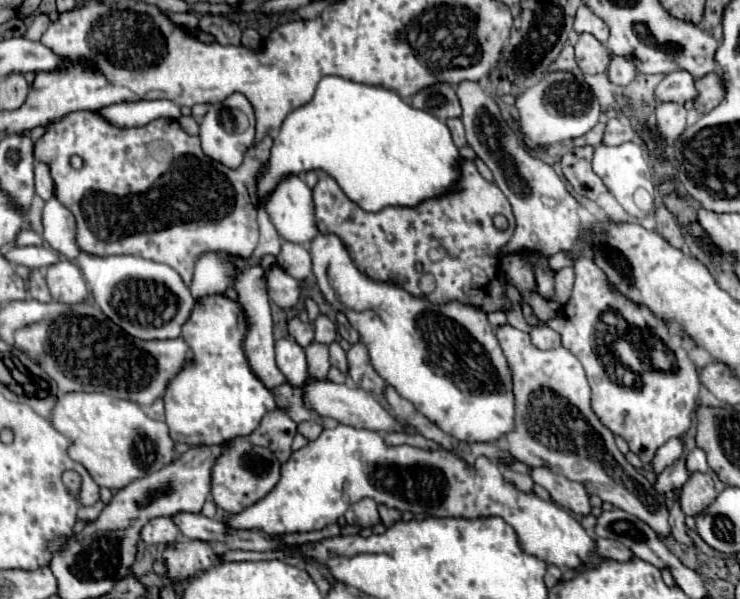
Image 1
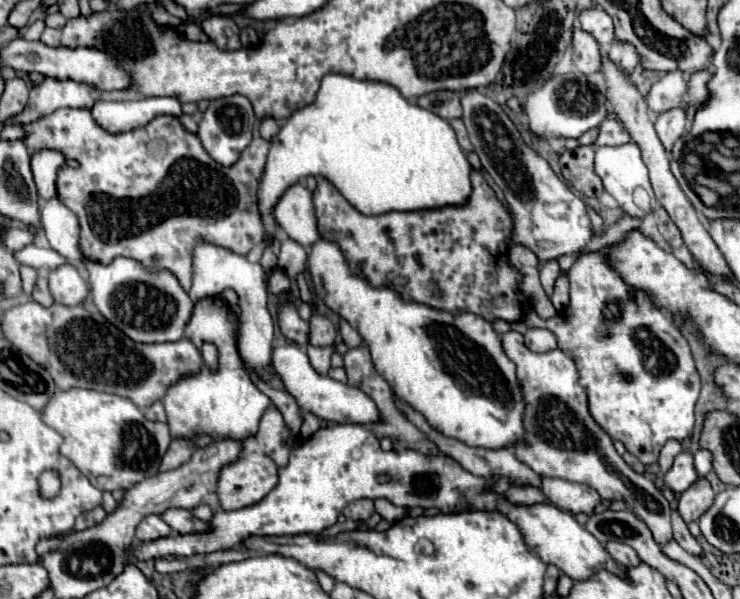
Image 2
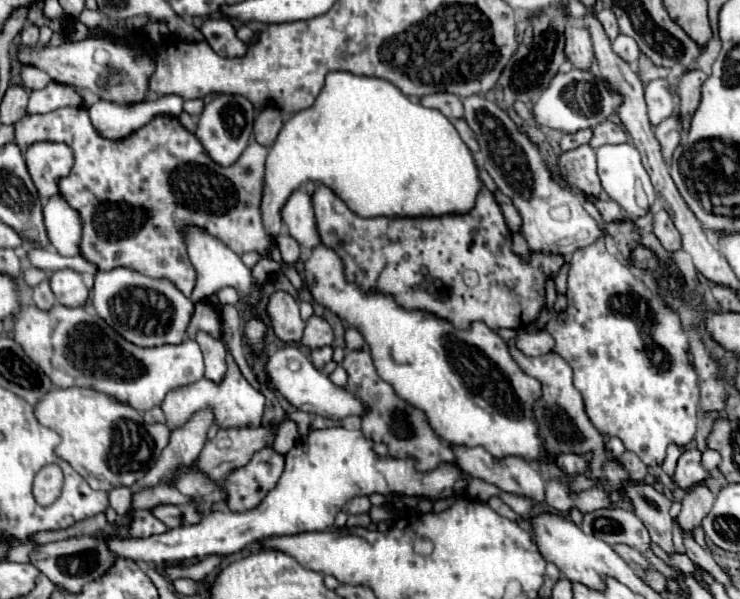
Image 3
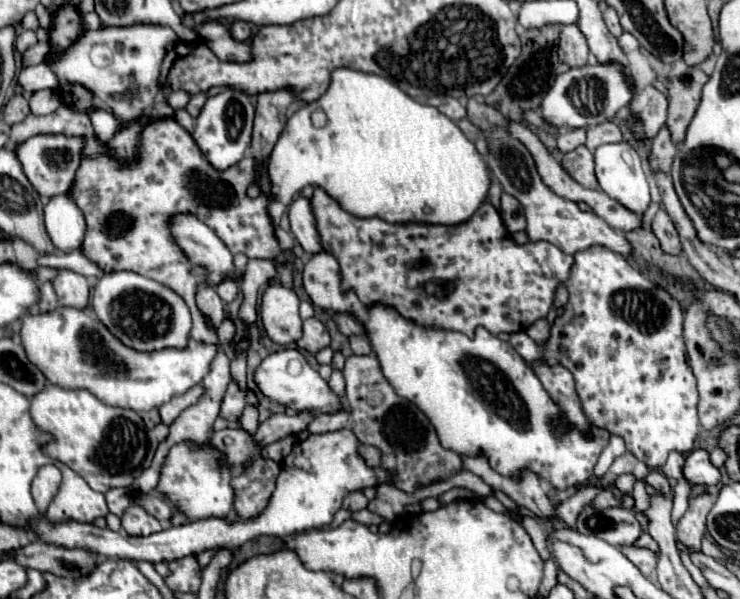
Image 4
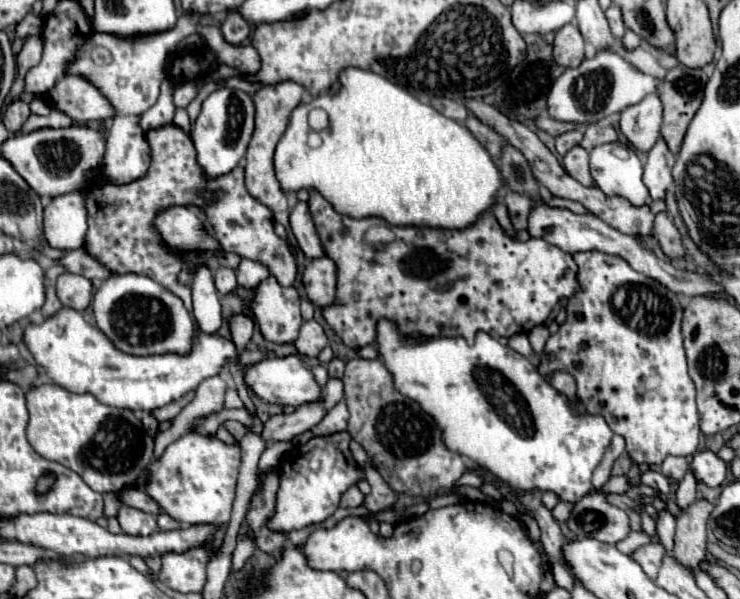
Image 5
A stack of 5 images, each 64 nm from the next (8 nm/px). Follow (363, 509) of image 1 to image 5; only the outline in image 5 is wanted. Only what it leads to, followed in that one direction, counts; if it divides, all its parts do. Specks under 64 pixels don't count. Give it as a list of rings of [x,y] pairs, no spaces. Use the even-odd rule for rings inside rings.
[[[354,486],[342,494],[340,508],[358,508],[358,506],[362,506],[362,502],[364,502],[364,494]]]

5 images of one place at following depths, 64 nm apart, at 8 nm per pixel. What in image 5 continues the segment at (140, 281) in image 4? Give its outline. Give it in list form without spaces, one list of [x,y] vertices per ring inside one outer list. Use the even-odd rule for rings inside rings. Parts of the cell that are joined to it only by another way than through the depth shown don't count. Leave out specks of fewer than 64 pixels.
[[[110,274],[96,290],[92,310],[98,328],[114,340],[116,348],[134,356],[150,356],[162,352],[186,354],[194,342],[194,322],[182,300],[154,282],[148,276],[138,274]]]

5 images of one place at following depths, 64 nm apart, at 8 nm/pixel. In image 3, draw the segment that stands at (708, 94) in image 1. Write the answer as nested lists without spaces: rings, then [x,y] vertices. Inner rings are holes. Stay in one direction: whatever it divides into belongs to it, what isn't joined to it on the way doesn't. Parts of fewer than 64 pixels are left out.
[[[690,70],[686,72],[680,82],[680,116],[684,122],[684,128],[688,128],[688,122],[692,120],[698,104],[700,104],[700,88],[706,80],[706,74],[702,70]]]

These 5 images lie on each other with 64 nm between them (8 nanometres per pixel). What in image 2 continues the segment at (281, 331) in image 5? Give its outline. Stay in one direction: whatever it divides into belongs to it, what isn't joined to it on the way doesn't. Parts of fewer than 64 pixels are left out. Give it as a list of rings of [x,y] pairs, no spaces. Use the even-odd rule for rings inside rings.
[[[286,304],[280,308],[280,330],[286,338],[296,342],[298,346],[306,348],[308,346],[308,332],[310,326],[298,316],[298,310],[292,304]]]

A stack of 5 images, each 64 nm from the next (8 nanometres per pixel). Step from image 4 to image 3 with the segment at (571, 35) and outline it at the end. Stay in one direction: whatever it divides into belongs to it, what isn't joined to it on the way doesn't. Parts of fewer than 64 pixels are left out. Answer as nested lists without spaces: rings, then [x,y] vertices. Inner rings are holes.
[[[566,28],[566,58],[578,70],[590,70],[594,62],[594,48],[590,32],[586,28]]]

